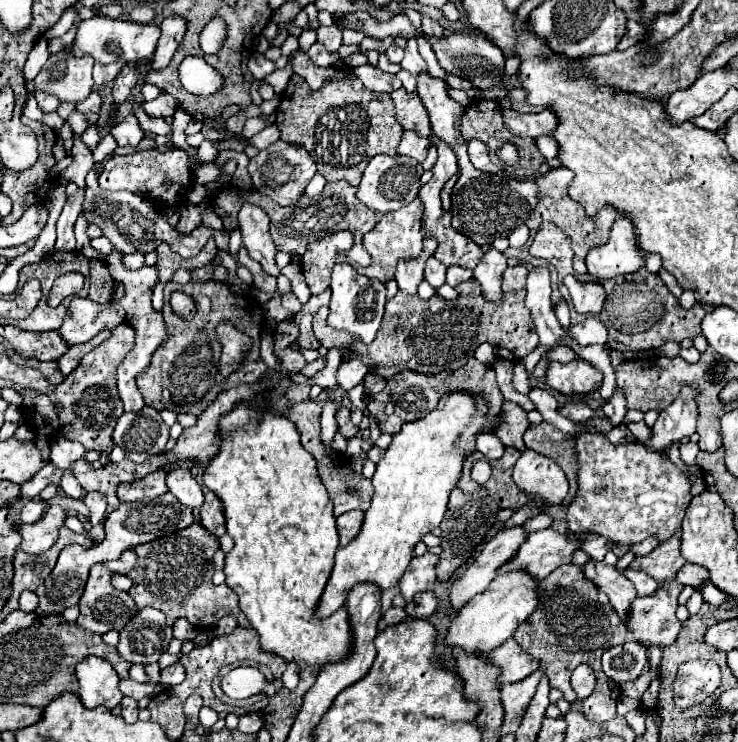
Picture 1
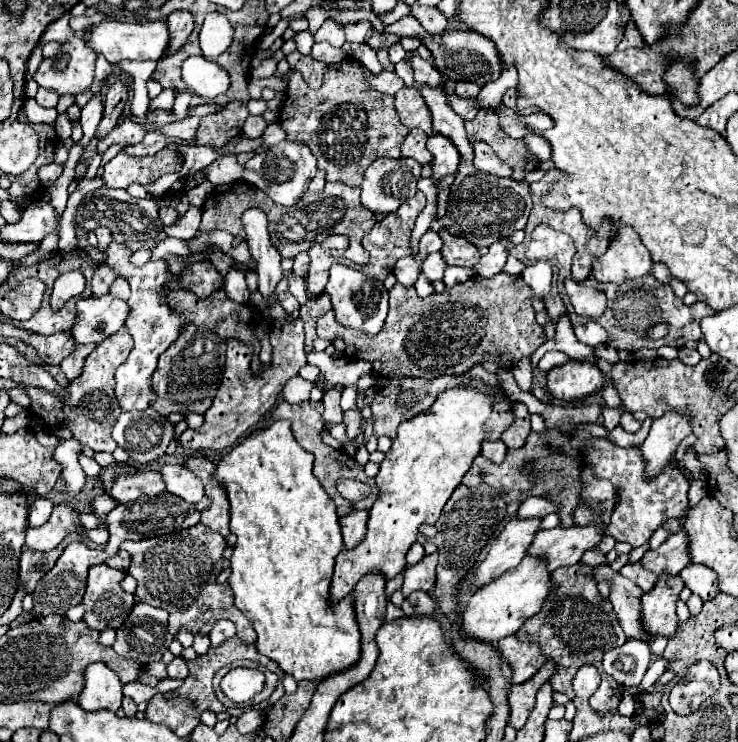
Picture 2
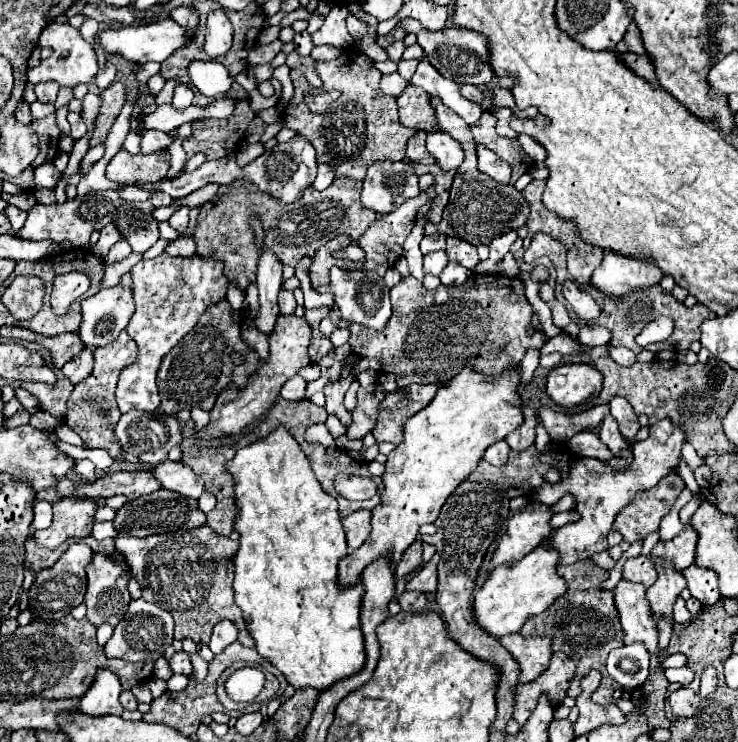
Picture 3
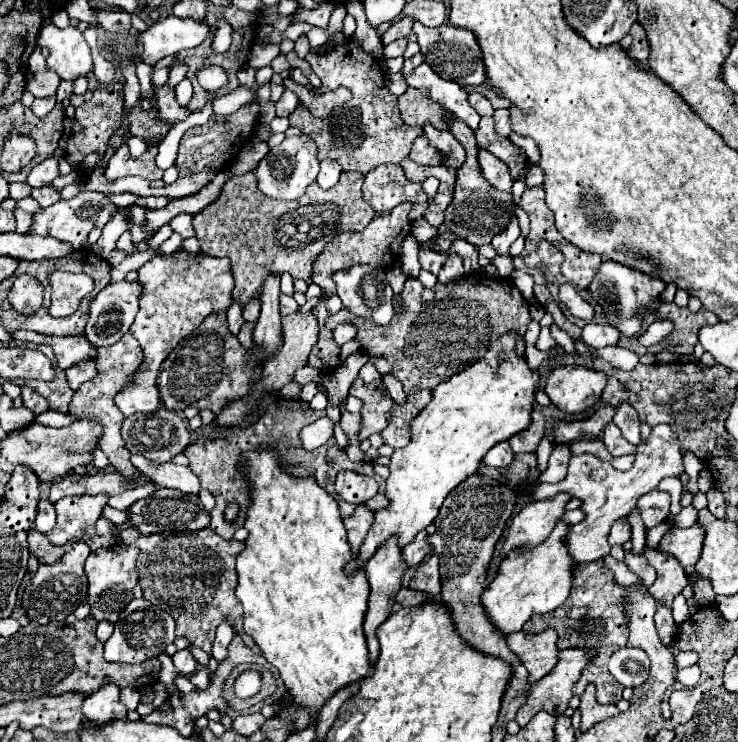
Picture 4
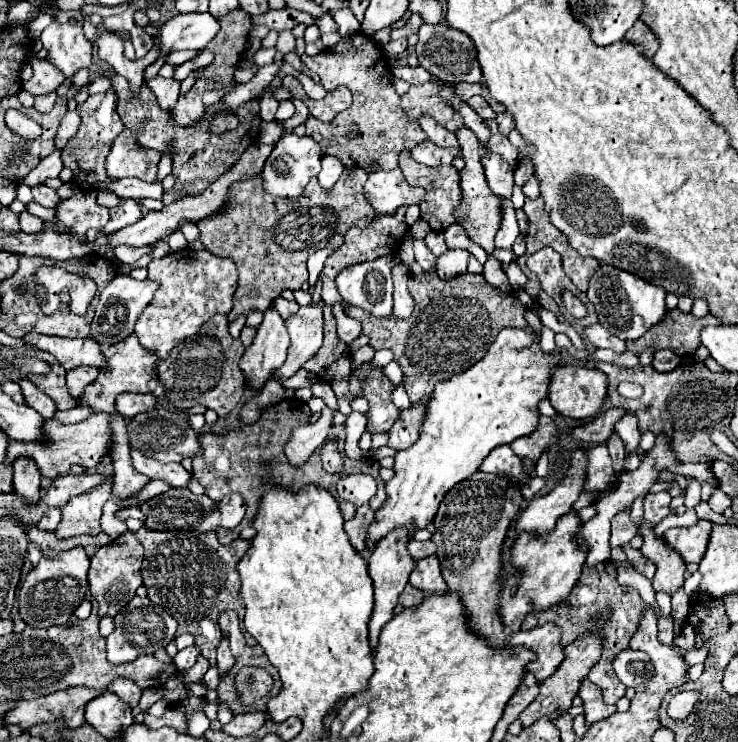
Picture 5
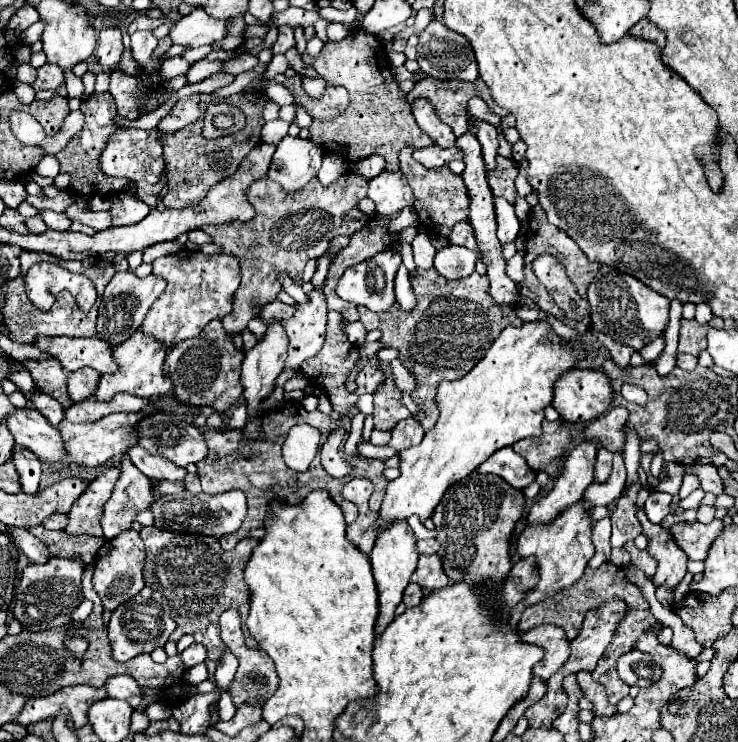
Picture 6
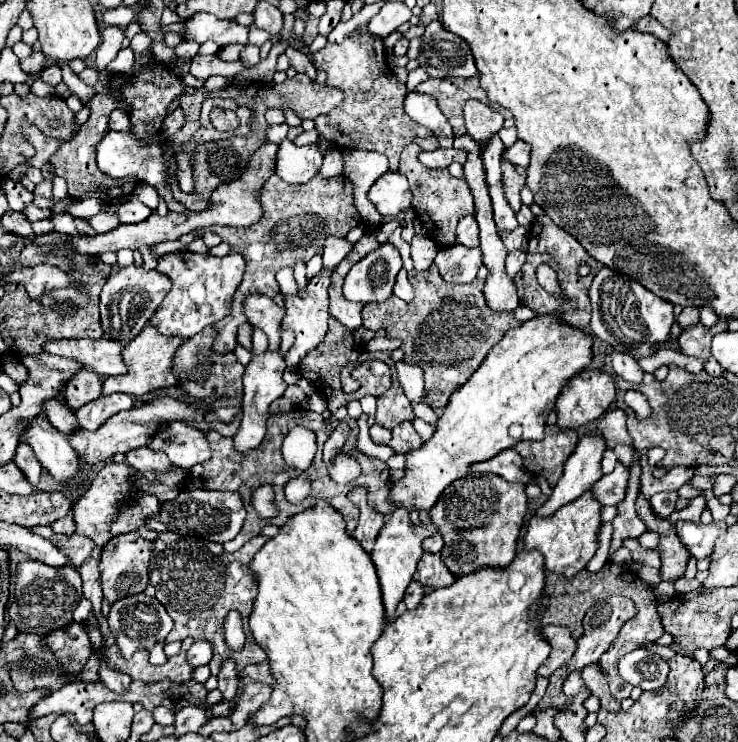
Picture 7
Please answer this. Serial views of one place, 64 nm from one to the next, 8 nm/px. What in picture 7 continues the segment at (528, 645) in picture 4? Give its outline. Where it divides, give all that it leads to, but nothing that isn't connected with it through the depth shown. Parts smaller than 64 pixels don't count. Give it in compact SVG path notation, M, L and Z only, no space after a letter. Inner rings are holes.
M542 626L540 634L552 646L552 652L550 652L550 658L544 660L544 664L540 666L538 674L544 678L550 678L554 670L564 666L572 658L576 650L576 642L572 640L570 632L564 626Z

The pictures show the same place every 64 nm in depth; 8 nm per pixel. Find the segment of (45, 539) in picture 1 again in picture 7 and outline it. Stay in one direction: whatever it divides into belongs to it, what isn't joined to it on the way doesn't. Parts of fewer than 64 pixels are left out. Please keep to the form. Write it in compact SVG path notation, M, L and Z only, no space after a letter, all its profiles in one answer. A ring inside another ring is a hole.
M108 464L108 466L104 466L98 472L98 476L94 478L94 482L90 484L90 488L84 492L84 496L80 496L80 500L72 508L74 522L76 522L76 532L92 538L100 548L104 546L104 542L110 540L108 530L110 530L110 522L114 518L114 514L110 514L110 512L116 512L118 502L128 500L128 498L138 494L136 490L132 490L132 484L128 482L128 474L130 474L128 464Z

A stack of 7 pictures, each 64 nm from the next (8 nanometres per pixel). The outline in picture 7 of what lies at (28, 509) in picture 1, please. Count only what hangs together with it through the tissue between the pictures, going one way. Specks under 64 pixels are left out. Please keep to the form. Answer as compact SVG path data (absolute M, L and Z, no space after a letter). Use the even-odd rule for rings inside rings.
M64 516L64 518L58 518L56 522L52 522L50 528L54 532L60 532L60 534L72 534L74 532L74 520L72 520L72 516Z

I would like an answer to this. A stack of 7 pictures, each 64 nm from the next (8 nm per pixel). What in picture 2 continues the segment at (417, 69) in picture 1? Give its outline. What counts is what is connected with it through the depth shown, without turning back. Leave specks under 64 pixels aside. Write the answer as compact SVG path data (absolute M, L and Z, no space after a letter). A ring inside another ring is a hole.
M416 50L410 52L410 58L408 58L406 62L412 66L412 70L414 70L414 80L416 80L418 84L444 86L444 82L442 82L442 78L440 78L440 74L436 72L436 68L432 68L424 58L420 58L420 56L416 54Z

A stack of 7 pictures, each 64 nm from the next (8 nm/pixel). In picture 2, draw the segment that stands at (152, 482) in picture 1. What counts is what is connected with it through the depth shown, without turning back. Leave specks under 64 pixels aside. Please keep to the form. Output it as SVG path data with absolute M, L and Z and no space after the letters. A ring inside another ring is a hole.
M140 470L134 476L118 476L112 488L112 498L116 498L116 502L120 504L126 504L134 502L142 494L156 496L164 490L166 490L164 480L156 470Z

